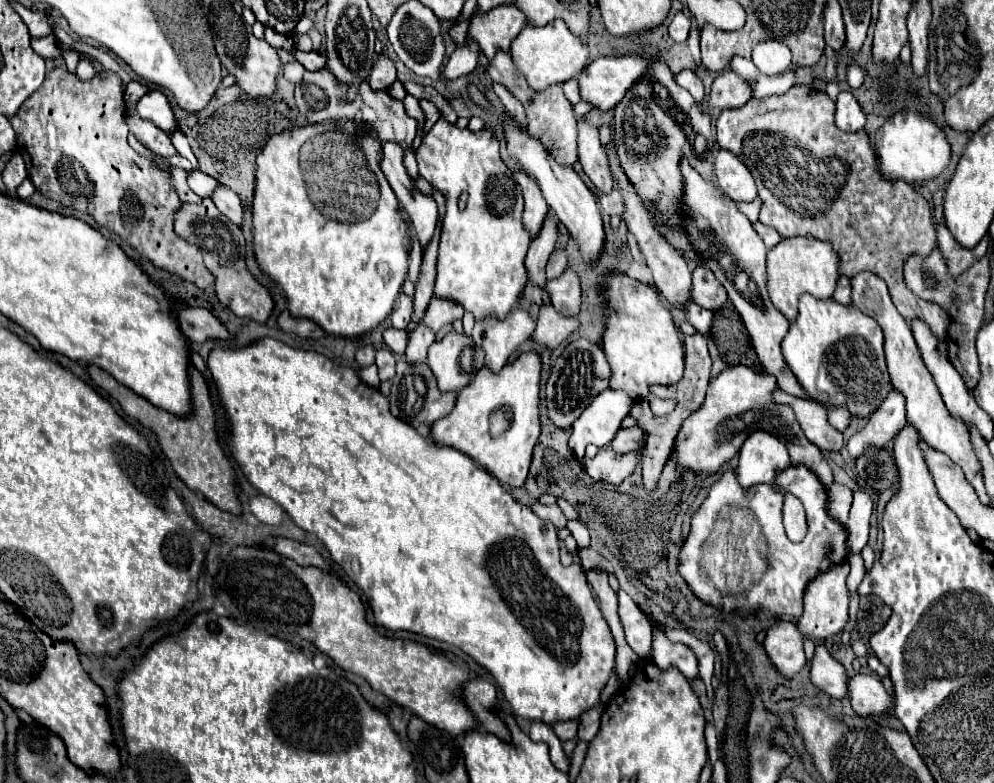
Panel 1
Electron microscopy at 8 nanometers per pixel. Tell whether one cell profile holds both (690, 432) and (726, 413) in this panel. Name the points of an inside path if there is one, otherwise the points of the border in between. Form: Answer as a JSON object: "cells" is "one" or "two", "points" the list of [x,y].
{"cells":"one","points":[[709,424]]}

